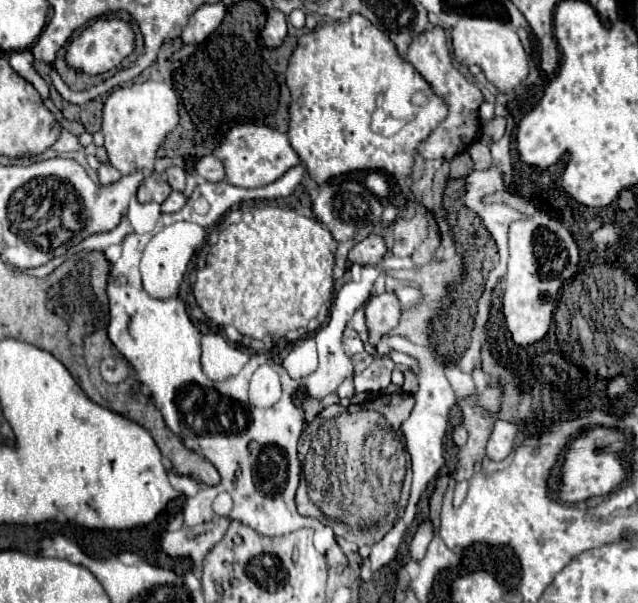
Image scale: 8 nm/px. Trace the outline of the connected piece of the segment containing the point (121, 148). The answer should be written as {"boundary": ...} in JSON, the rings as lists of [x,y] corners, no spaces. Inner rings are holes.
{"boundary":[[[145,81],[117,87],[105,99],[103,107],[103,125],[105,149],[109,163],[123,175],[129,175],[143,167],[153,167],[157,149],[163,143],[165,135],[173,131],[179,123],[179,101],[175,91],[159,81]]]}

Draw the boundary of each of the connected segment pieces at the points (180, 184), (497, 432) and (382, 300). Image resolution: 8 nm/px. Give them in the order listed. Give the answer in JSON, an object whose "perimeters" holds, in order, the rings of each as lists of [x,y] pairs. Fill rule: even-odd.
{"perimeters":[[[[167,167],[167,181],[175,191],[183,191],[185,189],[185,169],[181,167]]],[[[497,419],[487,443],[487,457],[491,461],[503,461],[511,453],[515,437],[517,437],[517,427],[507,421]]],[[[383,293],[379,297],[371,297],[365,309],[367,315],[367,327],[371,335],[371,343],[377,345],[379,337],[389,333],[399,317],[401,317],[401,303],[395,293]]]]}

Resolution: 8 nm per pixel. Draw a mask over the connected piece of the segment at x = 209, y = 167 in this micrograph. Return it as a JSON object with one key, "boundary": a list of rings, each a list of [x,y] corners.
{"boundary":[[[215,155],[199,157],[199,159],[195,161],[193,171],[195,171],[199,177],[207,179],[207,181],[221,181],[221,179],[225,179],[225,169],[223,169],[221,161],[219,161]]]}

